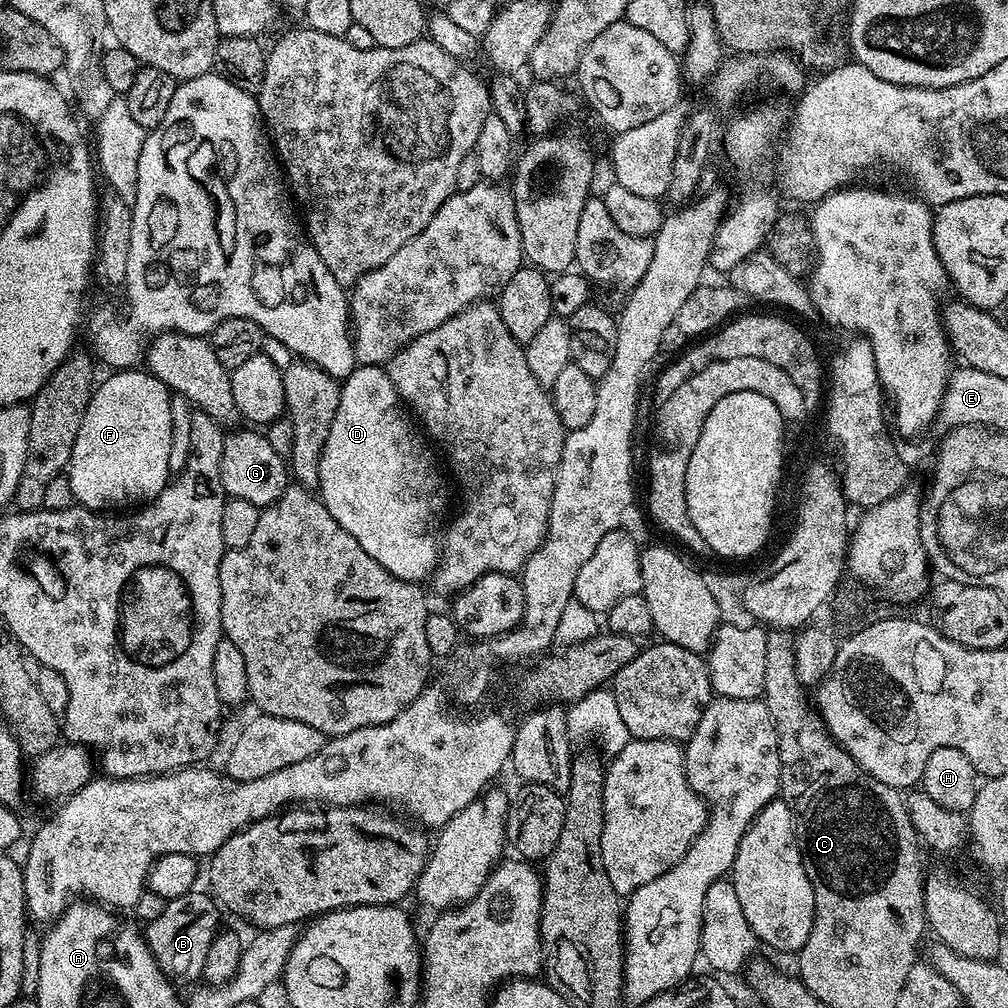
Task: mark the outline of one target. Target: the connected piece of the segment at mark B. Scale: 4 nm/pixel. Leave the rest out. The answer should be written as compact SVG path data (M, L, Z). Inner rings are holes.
M193 890L167 901L159 918L154 918L154 922L143 929L144 941L152 956L160 963L165 976L176 982L201 979L206 950L210 950L210 942L214 942L216 933L222 928L217 901L207 891L200 891Z

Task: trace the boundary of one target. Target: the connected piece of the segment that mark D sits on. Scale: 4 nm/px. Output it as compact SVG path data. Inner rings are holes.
M360 364L342 381L334 426L330 426L330 438L326 438L322 462L318 466L318 495L326 510L334 514L338 526L342 526L374 562L390 570L390 574L413 582L427 581L436 570L442 551L440 519L448 508L444 476L436 465L431 447L433 445L406 411L394 382L390 382L381 365Z

